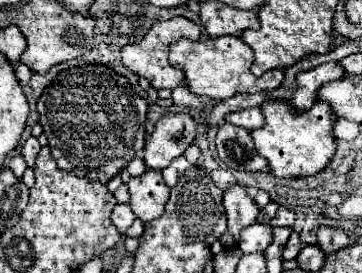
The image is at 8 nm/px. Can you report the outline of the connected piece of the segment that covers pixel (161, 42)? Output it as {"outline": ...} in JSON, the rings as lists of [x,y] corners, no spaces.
{"outline":[[[173,17],[169,21],[157,21],[151,25],[151,31],[139,41],[139,43],[131,43],[127,47],[123,47],[121,51],[121,61],[135,73],[135,75],[141,75],[145,79],[149,79],[149,83],[155,87],[155,89],[161,89],[161,87],[167,87],[167,89],[175,89],[177,85],[181,85],[185,81],[185,73],[177,67],[173,67],[167,59],[167,51],[169,51],[169,45],[177,39],[191,39],[191,41],[197,41],[201,35],[201,29],[199,25],[195,25],[191,19],[185,19],[185,17]]]}

